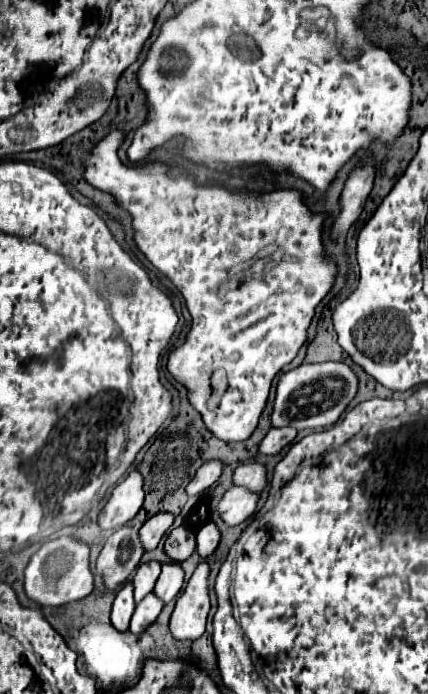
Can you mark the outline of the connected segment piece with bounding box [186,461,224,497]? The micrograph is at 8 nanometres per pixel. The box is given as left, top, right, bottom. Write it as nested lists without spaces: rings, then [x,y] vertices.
[[[208,461],[208,463],[204,463],[204,465],[196,471],[194,479],[188,483],[186,495],[188,495],[188,497],[200,495],[200,493],[204,493],[208,487],[212,487],[212,485],[218,481],[218,477],[220,477],[222,467],[224,467],[224,465],[222,465],[220,461]]]

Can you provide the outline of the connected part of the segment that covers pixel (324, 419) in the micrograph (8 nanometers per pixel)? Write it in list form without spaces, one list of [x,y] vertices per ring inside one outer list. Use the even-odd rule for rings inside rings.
[[[302,363],[296,369],[284,373],[276,387],[276,399],[272,407],[272,427],[294,429],[322,429],[338,421],[346,405],[358,391],[358,379],[346,363]]]

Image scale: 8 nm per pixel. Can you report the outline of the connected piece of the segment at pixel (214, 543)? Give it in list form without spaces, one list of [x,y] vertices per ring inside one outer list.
[[[206,523],[198,535],[196,535],[196,553],[206,559],[214,553],[214,549],[218,547],[218,541],[220,541],[220,533],[216,529],[214,523]]]

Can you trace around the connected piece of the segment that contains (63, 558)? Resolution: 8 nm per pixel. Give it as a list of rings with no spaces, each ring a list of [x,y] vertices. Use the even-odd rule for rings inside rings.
[[[58,537],[54,541],[44,543],[32,555],[26,567],[26,581],[24,581],[26,595],[42,607],[60,607],[88,597],[94,589],[94,577],[90,573],[88,555],[90,555],[88,545],[72,537]]]

